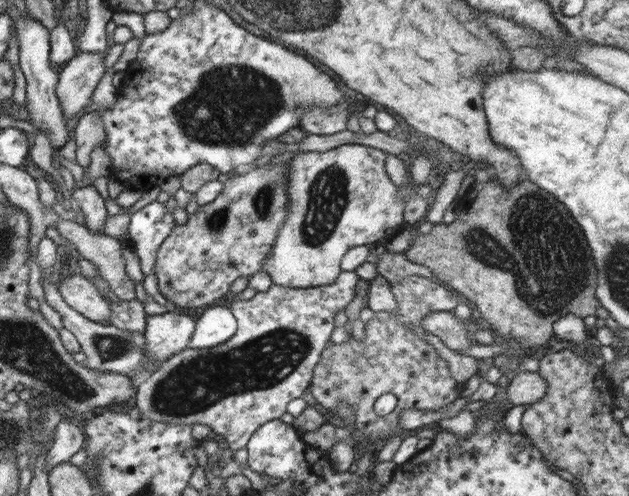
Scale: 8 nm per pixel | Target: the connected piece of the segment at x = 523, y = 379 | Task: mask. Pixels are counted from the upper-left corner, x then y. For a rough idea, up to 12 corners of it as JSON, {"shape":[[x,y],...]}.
{"shape":[[518,370],[506,389],[507,401],[540,401],[548,384],[540,372]]}

